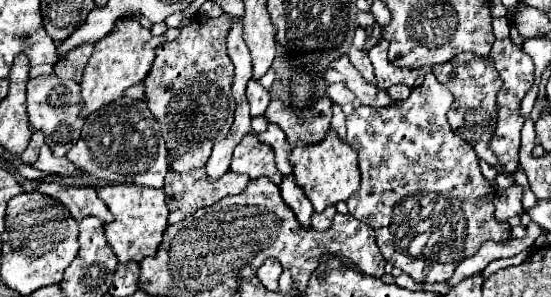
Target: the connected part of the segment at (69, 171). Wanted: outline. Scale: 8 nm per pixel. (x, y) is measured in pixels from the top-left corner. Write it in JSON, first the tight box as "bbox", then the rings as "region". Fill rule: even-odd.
{"bbox":[33,145,77,175],"region":[[[49,145],[41,147],[41,153],[39,153],[37,161],[33,163],[33,167],[39,171],[45,171],[45,173],[61,173],[61,175],[75,175],[77,173],[75,165],[67,157],[55,157]]]}

